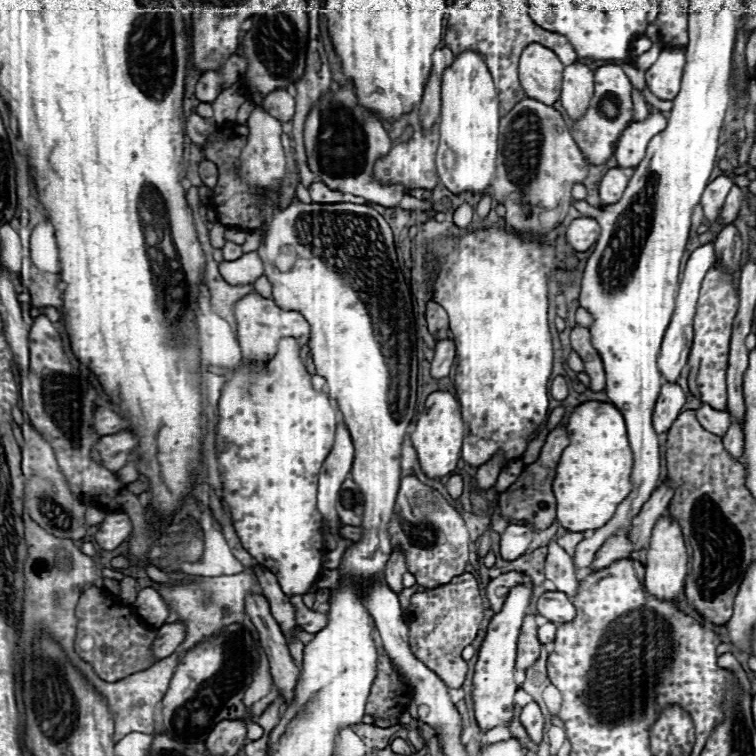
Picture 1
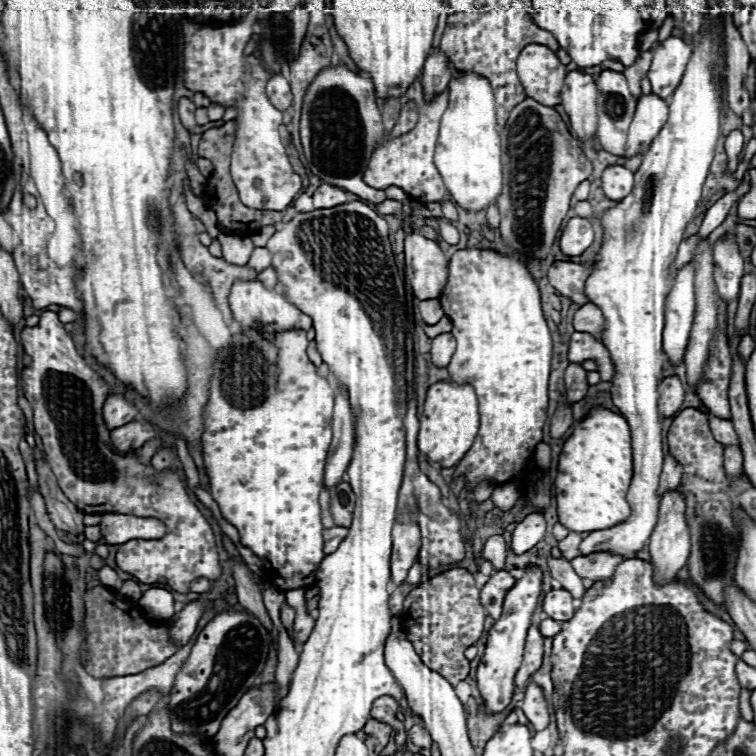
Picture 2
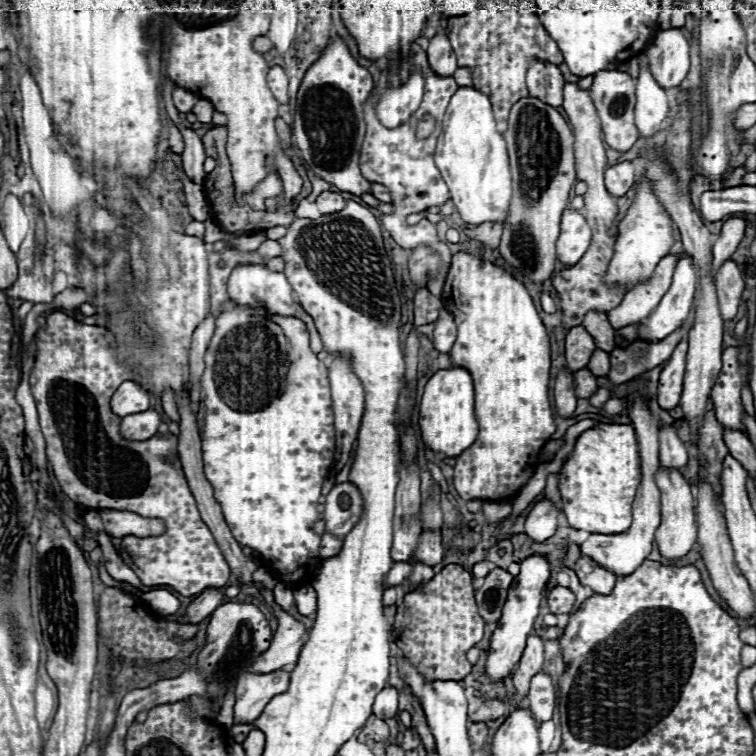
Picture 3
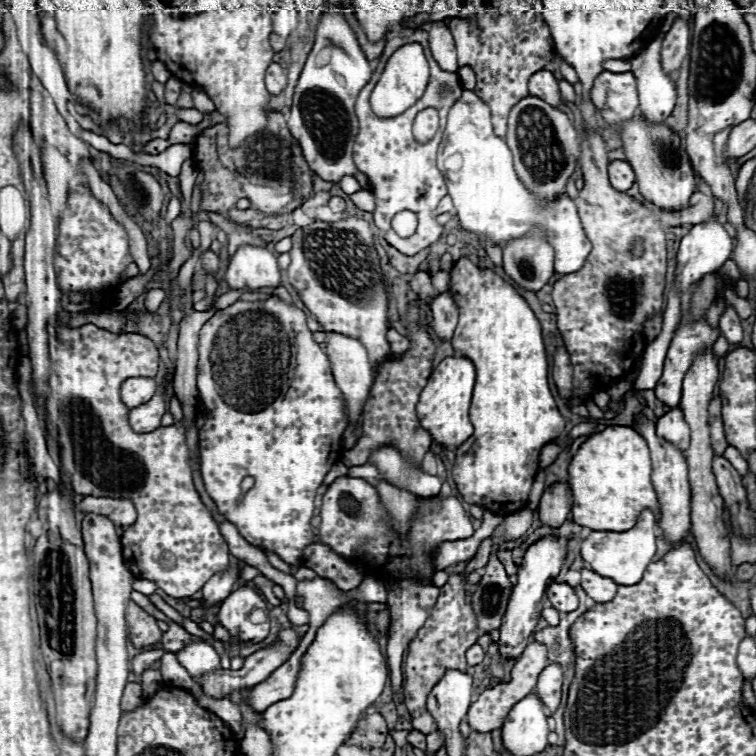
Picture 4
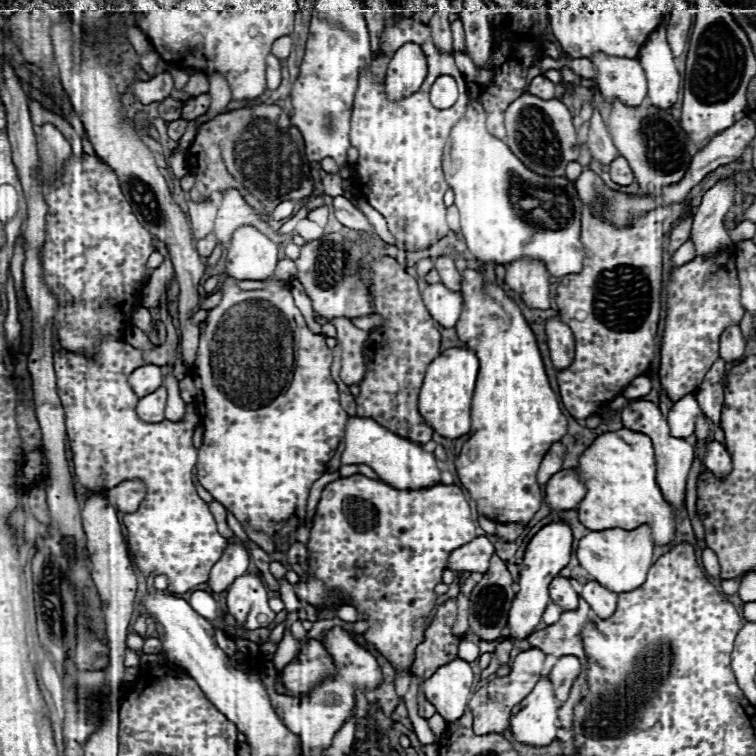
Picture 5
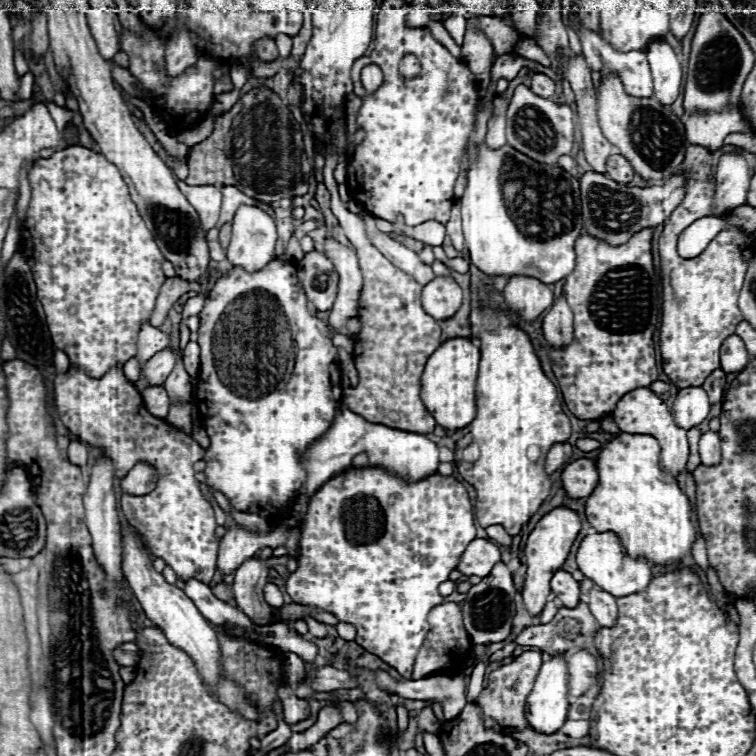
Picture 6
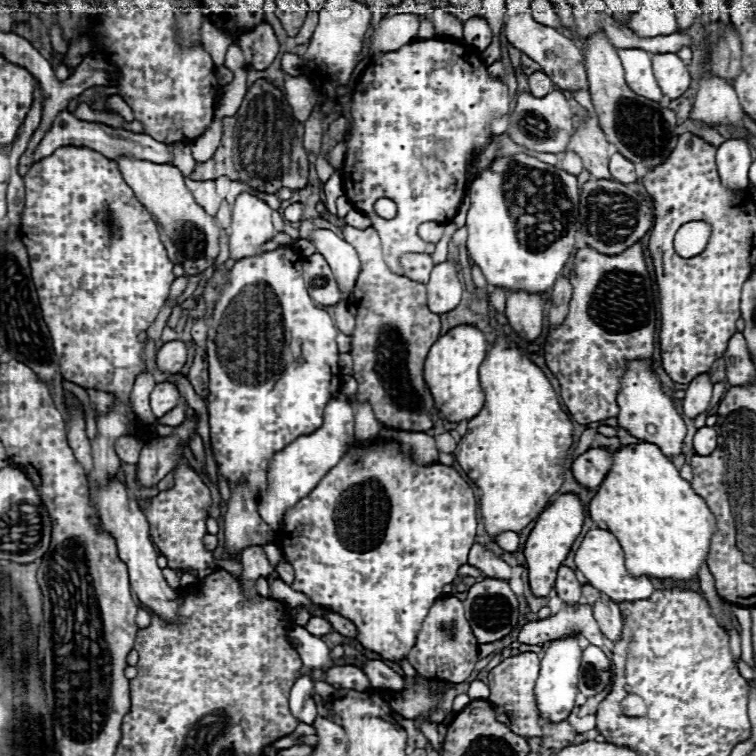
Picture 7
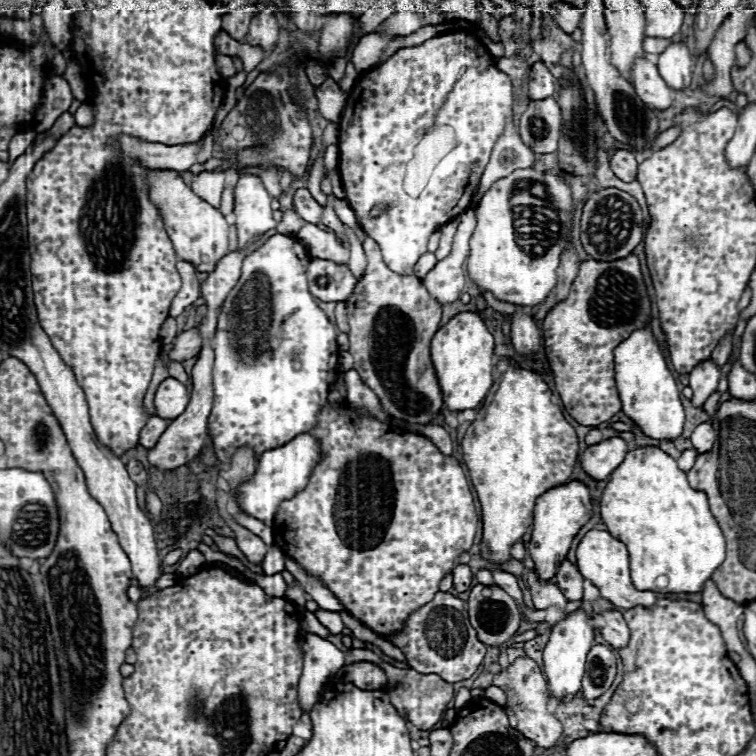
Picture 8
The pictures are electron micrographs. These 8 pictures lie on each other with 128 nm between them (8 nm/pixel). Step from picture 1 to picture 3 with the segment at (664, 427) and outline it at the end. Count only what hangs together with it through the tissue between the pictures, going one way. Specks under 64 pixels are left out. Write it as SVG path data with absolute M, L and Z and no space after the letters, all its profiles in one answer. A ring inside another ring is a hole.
M682 340L676 350L672 352L670 360L666 362L662 374L660 374L660 384L658 384L658 404L664 410L676 408L680 402L682 394L682 378L684 378L684 364L686 364L686 350L688 342Z

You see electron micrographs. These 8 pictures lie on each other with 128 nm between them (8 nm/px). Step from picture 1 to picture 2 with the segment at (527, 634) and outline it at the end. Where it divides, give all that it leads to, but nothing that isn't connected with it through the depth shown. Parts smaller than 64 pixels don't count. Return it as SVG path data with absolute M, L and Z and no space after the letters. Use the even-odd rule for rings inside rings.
M536 626L528 628L528 638L526 638L526 650L524 650L524 662L516 674L516 686L524 688L528 678L542 666L542 634L538 632Z

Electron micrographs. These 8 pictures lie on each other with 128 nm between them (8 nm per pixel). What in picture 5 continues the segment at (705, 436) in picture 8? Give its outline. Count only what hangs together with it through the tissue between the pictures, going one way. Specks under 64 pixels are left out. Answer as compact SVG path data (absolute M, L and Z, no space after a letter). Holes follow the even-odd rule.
M712 440L708 446L708 454L704 458L704 466L708 468L708 472L712 472L716 478L726 478L726 474L730 474L732 470L732 460L730 454L726 452L726 448Z

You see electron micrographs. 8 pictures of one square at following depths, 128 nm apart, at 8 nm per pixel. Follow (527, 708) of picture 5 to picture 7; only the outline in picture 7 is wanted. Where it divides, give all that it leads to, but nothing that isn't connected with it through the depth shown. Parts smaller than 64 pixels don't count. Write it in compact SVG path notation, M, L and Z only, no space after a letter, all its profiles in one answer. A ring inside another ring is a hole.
M568 636L564 640L554 640L546 648L546 654L540 662L540 676L534 686L536 708L540 718L546 722L562 722L574 708L574 698L578 692L578 670L580 670L582 650L578 648L578 636Z

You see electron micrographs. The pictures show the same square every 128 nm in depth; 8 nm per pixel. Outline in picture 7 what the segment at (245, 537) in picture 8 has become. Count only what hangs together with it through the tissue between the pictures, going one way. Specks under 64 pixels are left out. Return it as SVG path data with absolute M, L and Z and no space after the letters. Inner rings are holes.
M250 546L240 552L240 562L242 562L242 574L240 580L248 578L266 578L274 572L272 564L268 562L262 546Z

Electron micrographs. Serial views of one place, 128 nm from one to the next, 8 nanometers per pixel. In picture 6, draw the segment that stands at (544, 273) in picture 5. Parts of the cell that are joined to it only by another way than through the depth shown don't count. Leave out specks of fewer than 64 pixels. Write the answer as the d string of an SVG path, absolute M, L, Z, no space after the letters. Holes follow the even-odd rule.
M510 278L504 286L504 298L508 310L520 314L528 322L536 320L554 302L550 286L536 278Z

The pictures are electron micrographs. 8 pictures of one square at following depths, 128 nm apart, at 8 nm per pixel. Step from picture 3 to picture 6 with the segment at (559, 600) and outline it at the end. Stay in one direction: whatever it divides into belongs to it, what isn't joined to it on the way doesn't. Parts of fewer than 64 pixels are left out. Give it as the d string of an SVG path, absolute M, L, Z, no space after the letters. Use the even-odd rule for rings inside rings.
M558 570L550 582L550 588L552 588L554 596L562 602L562 606L576 606L578 604L580 588L570 572Z

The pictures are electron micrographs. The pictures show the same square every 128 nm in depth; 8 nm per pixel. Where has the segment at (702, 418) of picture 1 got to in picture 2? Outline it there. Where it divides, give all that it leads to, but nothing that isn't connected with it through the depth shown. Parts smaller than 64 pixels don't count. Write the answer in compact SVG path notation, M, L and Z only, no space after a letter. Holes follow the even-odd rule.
M704 410L704 414L708 416L710 430L712 430L712 434L714 434L714 438L716 438L718 442L722 442L724 446L738 446L738 436L736 436L730 420L718 418L718 416L714 416L710 410Z

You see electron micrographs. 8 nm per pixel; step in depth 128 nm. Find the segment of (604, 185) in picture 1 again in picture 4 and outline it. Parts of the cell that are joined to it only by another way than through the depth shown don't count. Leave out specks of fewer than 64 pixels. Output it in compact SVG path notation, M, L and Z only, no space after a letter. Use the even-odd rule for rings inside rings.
M614 160L614 162L610 162L610 166L608 166L608 178L610 178L610 184L616 190L620 190L620 192L626 192L634 184L634 180L636 180L634 170L632 170L632 166L626 160Z

